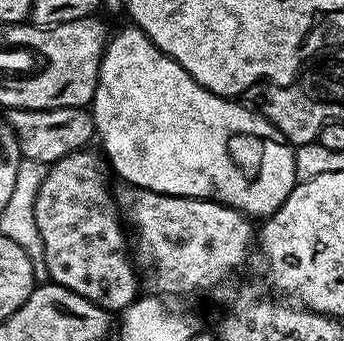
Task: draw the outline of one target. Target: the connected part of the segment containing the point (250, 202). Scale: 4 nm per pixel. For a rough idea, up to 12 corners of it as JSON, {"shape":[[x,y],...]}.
{"shape":[[135,25],[90,103],[129,187],[273,214],[296,152]]}

